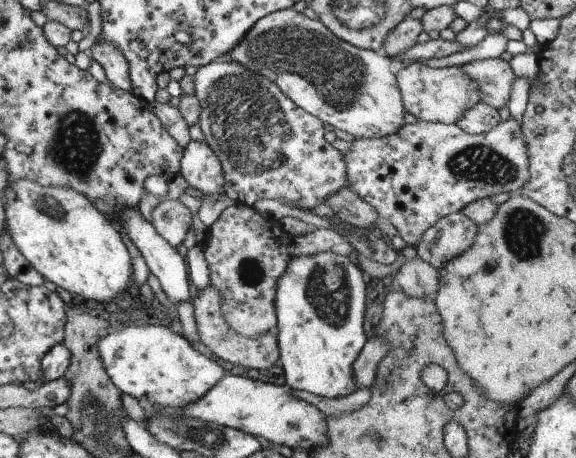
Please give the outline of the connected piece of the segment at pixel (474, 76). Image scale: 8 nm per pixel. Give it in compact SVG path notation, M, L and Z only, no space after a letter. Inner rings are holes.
M491 57L471 60L457 68L461 68L461 72L467 73L467 76L477 84L482 102L489 104L495 110L507 104L511 84L515 78L507 61L500 57Z

